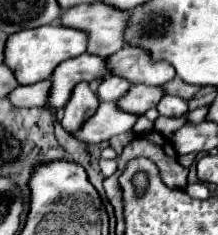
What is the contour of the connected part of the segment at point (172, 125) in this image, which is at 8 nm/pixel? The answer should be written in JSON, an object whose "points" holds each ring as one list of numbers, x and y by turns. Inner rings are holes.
{"points":[[181,115,181,117,157,117,157,121,155,121,155,129,161,129,161,131,157,131,157,133,161,133,163,137,171,137,181,125,185,125,185,121,187,121,187,117,185,115]]}

